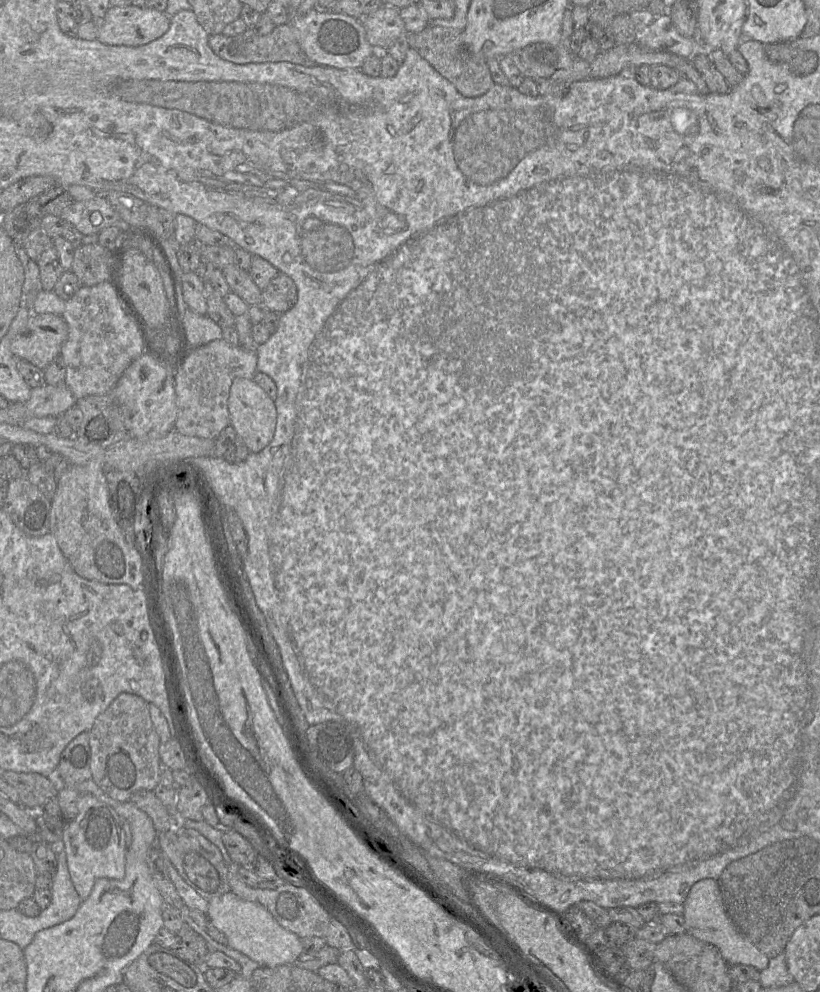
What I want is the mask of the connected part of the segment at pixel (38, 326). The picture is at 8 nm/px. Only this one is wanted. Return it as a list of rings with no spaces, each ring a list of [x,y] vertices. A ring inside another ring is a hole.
[[[32,314],[26,331],[13,339],[11,352],[17,359],[27,361],[41,370],[58,356],[68,337],[68,326],[62,316]]]

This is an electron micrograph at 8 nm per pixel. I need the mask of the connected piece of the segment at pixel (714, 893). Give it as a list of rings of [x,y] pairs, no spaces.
[[[706,878],[694,883],[683,906],[685,932],[717,948],[727,964],[748,965],[758,971],[768,966],[769,958],[737,930],[727,915],[717,880]]]

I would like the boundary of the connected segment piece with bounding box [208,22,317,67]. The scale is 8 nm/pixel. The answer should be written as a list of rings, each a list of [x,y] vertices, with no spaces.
[[[289,22],[275,26],[273,30],[266,35],[257,35],[252,29],[247,28],[243,33],[235,36],[226,36],[223,33],[210,35],[208,42],[215,54],[222,59],[237,64],[290,62],[306,67],[317,65],[310,60],[301,49],[295,35],[295,29]]]

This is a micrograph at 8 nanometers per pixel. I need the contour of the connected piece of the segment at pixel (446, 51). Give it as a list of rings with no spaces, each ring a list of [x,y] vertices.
[[[428,25],[420,32],[409,33],[409,46],[437,72],[449,80],[465,97],[484,95],[494,84],[484,58],[470,52],[462,41],[462,31],[438,25]]]

